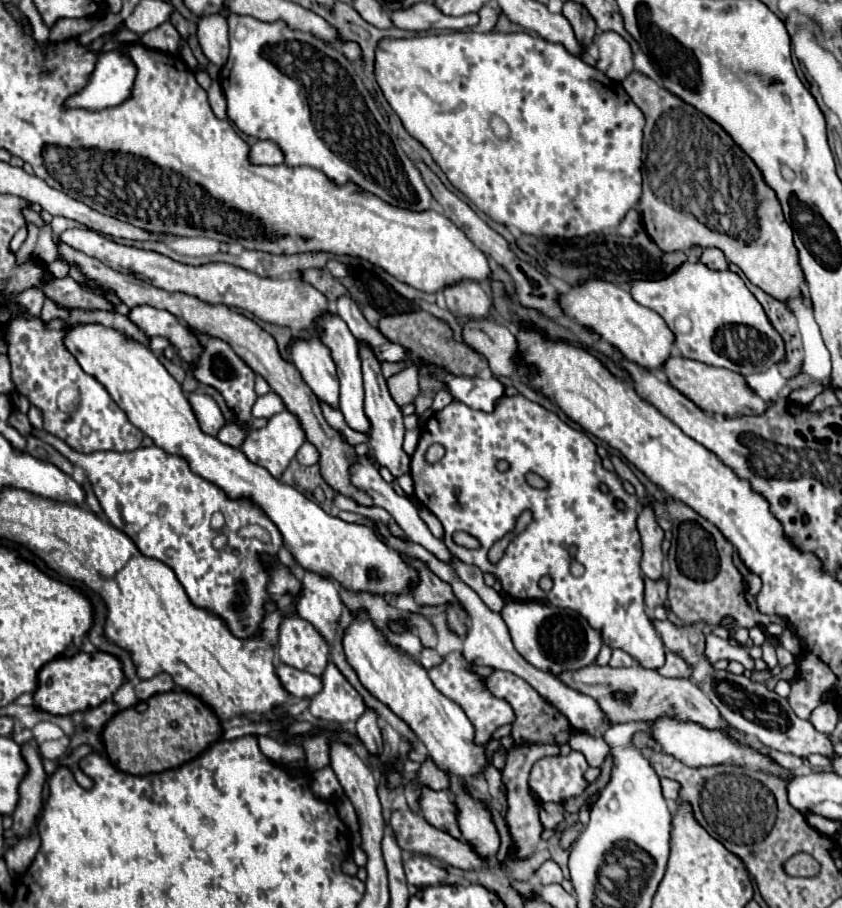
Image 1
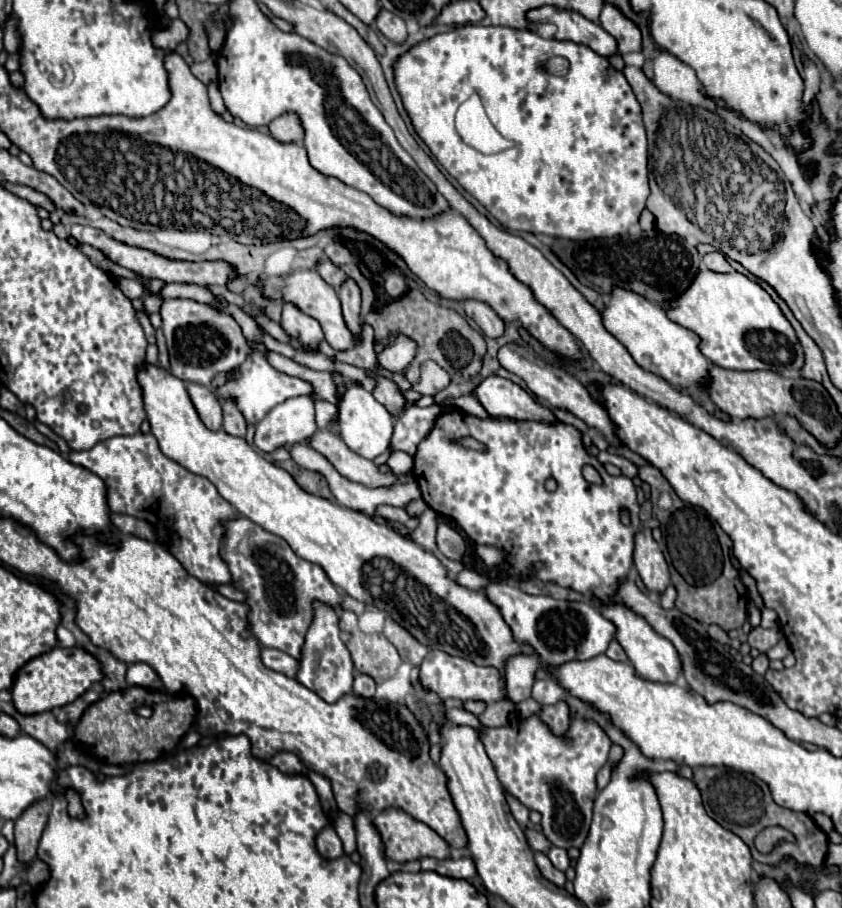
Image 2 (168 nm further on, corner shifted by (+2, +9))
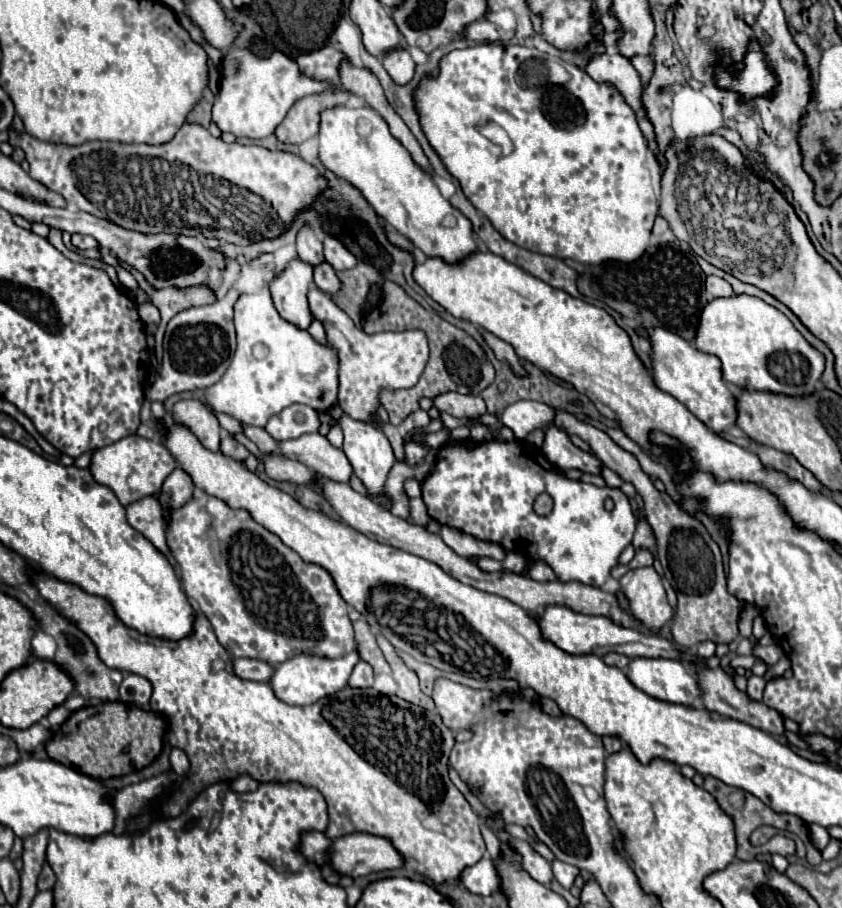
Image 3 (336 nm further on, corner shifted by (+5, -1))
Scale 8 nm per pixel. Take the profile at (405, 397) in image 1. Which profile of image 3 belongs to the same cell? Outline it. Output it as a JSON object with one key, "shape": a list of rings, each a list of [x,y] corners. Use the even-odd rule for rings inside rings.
{"shape":[[[446,392],[438,398],[434,398],[434,406],[440,412],[452,414],[456,418],[480,418],[486,414],[486,402],[482,396],[462,396],[458,392]]]}

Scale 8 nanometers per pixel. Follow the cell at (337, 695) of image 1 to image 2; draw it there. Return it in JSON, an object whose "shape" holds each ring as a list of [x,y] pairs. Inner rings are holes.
{"shape":[[[313,602],[313,622],[311,622],[309,632],[307,632],[307,638],[305,638],[303,660],[299,664],[301,664],[301,668],[299,668],[297,680],[305,688],[309,688],[317,696],[321,696],[325,702],[337,702],[339,698],[343,698],[345,694],[351,692],[351,688],[353,688],[353,662],[351,662],[349,650],[345,648],[345,644],[339,638],[339,616],[333,610],[333,606],[325,606],[325,602]]]}

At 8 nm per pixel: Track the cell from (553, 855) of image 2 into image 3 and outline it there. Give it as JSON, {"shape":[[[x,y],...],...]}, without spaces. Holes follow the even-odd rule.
{"shape":[[[554,860],[554,862],[552,862],[552,872],[554,872],[554,878],[556,878],[566,890],[570,890],[570,888],[574,886],[576,876],[580,874],[580,870],[578,870],[576,866],[570,866],[570,864],[560,862],[560,860]]]}

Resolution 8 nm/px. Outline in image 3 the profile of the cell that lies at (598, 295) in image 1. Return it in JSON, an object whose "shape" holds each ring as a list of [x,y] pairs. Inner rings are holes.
{"shape":[[[654,328],[650,344],[652,344],[652,364],[654,364],[652,376],[660,390],[672,394],[714,432],[726,432],[736,426],[736,416],[738,416],[736,396],[722,380],[722,364],[716,356],[700,352],[690,342],[682,340],[680,336],[674,336],[674,332],[666,332],[664,328]]]}

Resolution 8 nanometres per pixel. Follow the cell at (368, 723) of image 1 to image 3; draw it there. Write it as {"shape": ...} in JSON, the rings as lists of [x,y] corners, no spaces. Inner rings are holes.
{"shape":[[[360,660],[350,676],[350,686],[352,688],[368,688],[374,682],[374,672],[370,668],[370,664],[366,664],[364,660]]]}

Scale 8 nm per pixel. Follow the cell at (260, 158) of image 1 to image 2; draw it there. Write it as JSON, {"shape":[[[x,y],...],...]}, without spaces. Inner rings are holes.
{"shape":[[[283,114],[269,124],[269,134],[279,142],[303,142],[303,126],[295,114]]]}

